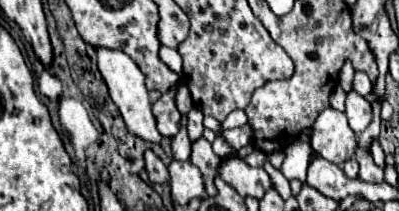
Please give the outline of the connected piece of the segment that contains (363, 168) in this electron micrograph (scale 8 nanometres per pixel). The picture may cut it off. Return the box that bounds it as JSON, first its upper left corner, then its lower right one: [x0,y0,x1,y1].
[355,145,383,183]

